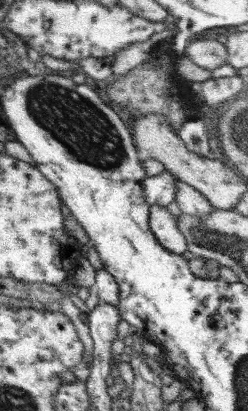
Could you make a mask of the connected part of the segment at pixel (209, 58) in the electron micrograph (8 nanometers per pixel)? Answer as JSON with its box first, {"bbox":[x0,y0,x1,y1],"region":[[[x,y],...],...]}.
{"bbox":[186,40,230,71],"region":[[[198,40],[189,43],[186,54],[200,67],[212,71],[230,65],[230,50],[218,40]]]}

